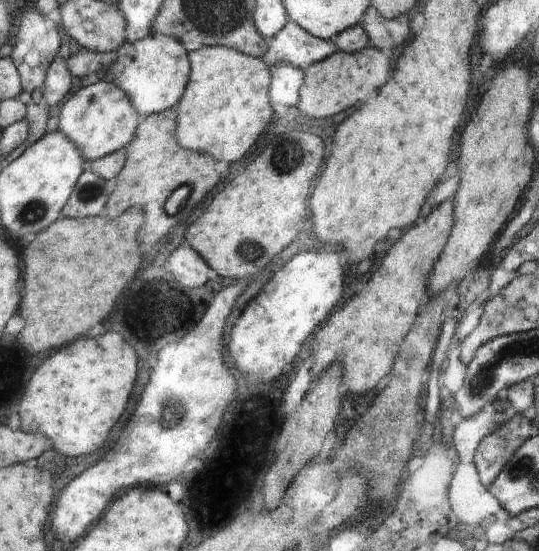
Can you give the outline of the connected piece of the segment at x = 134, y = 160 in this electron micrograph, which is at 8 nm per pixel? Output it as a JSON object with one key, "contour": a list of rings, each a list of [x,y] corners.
{"contour":[[[176,108],[165,109],[165,111],[144,117],[138,124],[134,139],[124,148],[127,155],[125,167],[122,168],[120,175],[115,177],[114,197],[110,197],[108,217],[112,217],[112,219],[120,217],[120,213],[124,213],[128,207],[146,205],[148,201],[158,199],[162,191],[168,191],[168,189],[172,191],[180,185],[190,185],[176,189],[165,204],[165,211],[169,215],[174,215],[181,202],[190,197],[186,201],[186,215],[180,215],[180,221],[184,221],[194,211],[194,207],[200,203],[202,195],[210,193],[216,187],[216,183],[220,181],[220,175],[214,169],[214,159],[210,155],[182,149],[178,145],[178,141],[176,141]]]}

